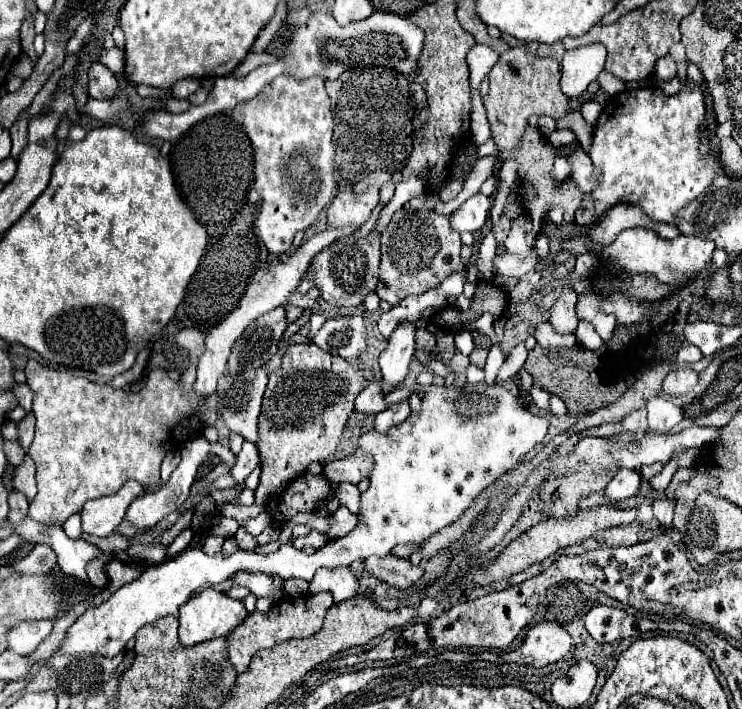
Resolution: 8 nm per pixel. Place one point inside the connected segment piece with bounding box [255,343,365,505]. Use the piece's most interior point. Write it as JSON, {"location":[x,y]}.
{"location":[308,400]}

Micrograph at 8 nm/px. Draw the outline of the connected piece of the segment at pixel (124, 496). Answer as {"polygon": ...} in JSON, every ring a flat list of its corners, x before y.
{"polygon":[[127,481,115,495,87,501,81,511,83,531,97,537,107,537,123,521,129,503,143,493,145,493,145,485,137,481]]}

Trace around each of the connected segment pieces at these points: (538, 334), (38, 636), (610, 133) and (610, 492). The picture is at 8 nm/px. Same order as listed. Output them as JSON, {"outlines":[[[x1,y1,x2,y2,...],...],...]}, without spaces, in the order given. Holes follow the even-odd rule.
{"outlines":[[[541,321,535,331,533,331,535,339,539,345,543,345,545,349,563,349,563,337,559,337,559,333,549,325,549,321]],[[21,621,7,633,7,645,19,655,29,655,51,633,51,621]],[[683,81,683,91,679,91,677,95,665,95,659,87,653,85,615,95,609,101,609,105,605,105,595,125,589,157,599,177,597,187,591,193,595,201,601,201,603,205,609,207,617,203,639,205,653,221,673,223,675,215,685,205,689,205,697,195,707,191,719,167,719,159,713,153,709,141,707,109,705,109,705,97,701,87,697,83]],[[621,469,621,471,617,471,617,475,609,481,605,493,607,493,607,497,615,503,615,501,619,501,619,499,633,497,633,495,639,491,641,481,643,481,641,473,631,471,631,469],[635,483,637,483,637,489,635,489]]]}

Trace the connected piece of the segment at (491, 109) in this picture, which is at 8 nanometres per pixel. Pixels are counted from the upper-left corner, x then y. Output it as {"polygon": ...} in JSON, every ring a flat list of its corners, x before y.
{"polygon":[[511,47,499,57,489,73,489,95,483,97,491,133,499,151,511,151,519,147,529,115,549,115,553,119,561,119,571,111,569,99,559,87,559,77,561,71,555,59,535,57,525,47]]}

